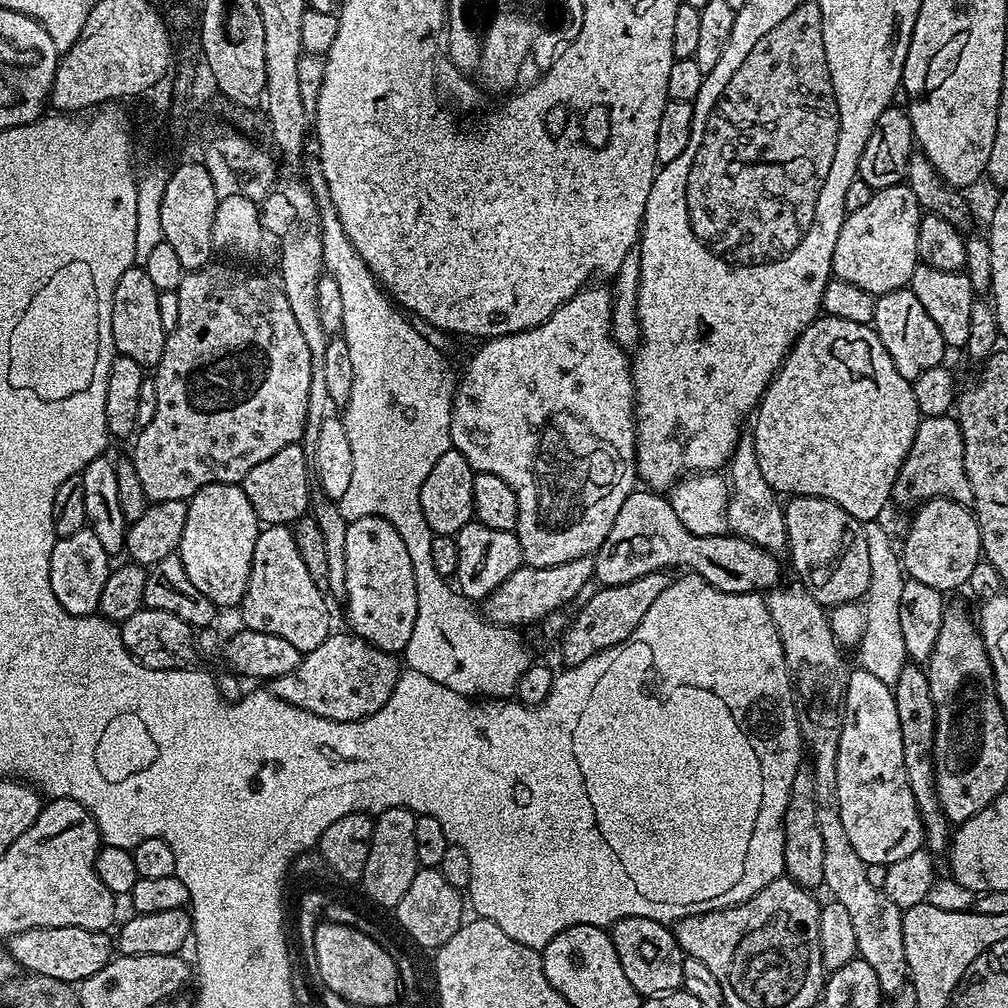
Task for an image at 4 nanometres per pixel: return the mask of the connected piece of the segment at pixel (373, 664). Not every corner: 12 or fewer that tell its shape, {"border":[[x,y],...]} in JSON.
{"border":[[333,631],[271,681],[331,720],[382,710],[401,661]]}

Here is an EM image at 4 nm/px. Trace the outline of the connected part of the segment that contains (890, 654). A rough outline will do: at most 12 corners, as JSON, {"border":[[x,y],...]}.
{"border":[[880,520],[863,523],[870,586],[857,665],[895,687],[906,579]]}

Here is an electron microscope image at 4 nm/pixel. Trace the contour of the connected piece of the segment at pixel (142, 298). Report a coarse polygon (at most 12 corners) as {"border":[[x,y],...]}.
{"border":[[142,266],[118,278],[112,337],[145,370],[162,358],[160,292]]}

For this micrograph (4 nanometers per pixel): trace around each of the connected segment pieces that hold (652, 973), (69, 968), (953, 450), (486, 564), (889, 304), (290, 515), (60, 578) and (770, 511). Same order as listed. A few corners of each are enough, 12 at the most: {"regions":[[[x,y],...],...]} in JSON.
{"regions":[[[631,916],[610,935],[641,997],[681,987],[673,929]],[[46,926],[7,937],[25,973],[75,985],[113,959],[107,931]],[[955,415],[926,416],[891,503],[973,503]],[[473,522],[455,534],[455,587],[487,600],[522,566],[515,532]],[[911,287],[877,296],[872,324],[902,378],[945,363]],[[299,443],[258,462],[242,487],[261,525],[309,511],[310,457]],[[87,526],[59,537],[50,590],[75,616],[99,609],[110,557]],[[751,435],[726,465],[728,527],[767,552],[788,546],[784,504]]]}

